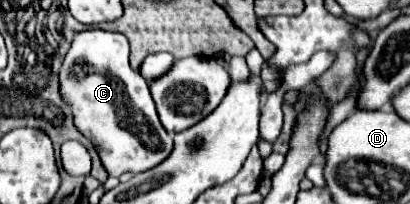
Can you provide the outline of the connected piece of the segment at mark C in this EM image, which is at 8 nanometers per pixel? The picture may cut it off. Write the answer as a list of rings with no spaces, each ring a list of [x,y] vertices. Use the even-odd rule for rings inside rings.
[[[94,28],[75,33],[59,69],[59,93],[65,97],[65,103],[73,113],[75,129],[95,145],[109,177],[121,177],[123,173],[143,173],[161,163],[171,153],[173,139],[163,129],[147,87],[147,81],[159,77],[171,63],[173,55],[167,52],[153,53],[145,58],[139,73],[129,65],[129,43],[125,35]],[[65,71],[69,73],[73,89],[71,99],[67,99],[65,91]]]

